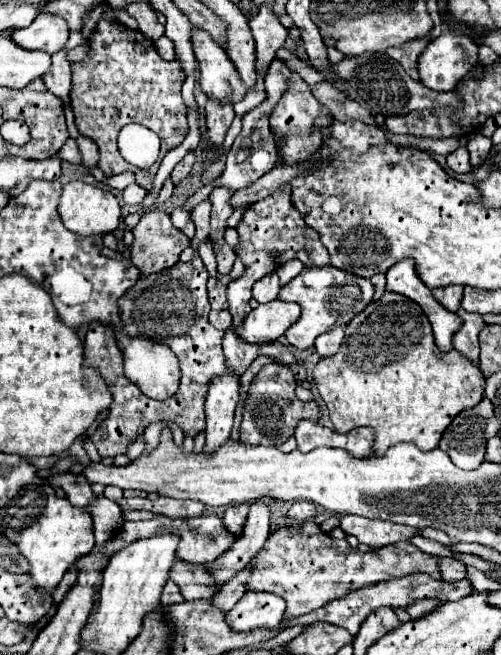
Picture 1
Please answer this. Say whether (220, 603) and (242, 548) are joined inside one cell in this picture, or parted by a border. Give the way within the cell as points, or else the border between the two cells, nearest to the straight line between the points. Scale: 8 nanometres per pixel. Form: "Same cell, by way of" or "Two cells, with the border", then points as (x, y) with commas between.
Two cells, with the border (217, 591), (227, 581), (235, 577), (239, 571), (249, 567)

